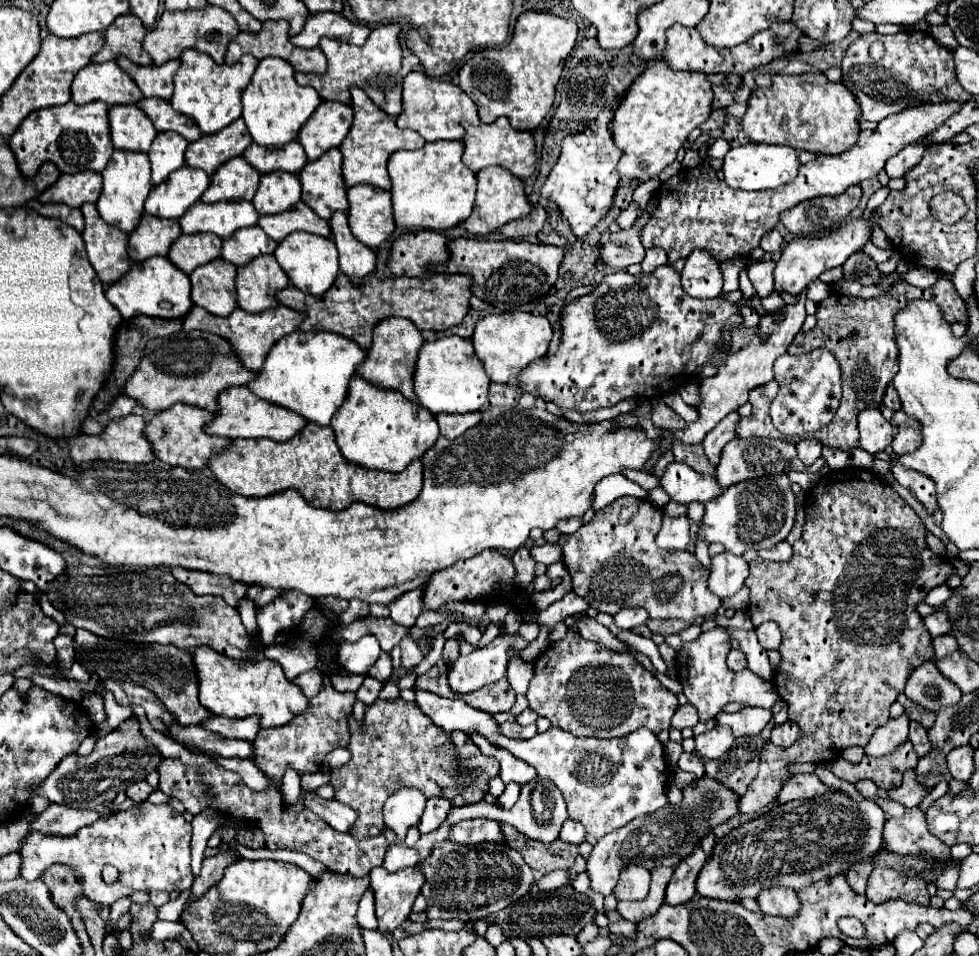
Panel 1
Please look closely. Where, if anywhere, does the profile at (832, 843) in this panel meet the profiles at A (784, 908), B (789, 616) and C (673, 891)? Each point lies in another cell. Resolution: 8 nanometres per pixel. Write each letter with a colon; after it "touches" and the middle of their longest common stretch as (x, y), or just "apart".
A: touches (769, 886)
B: touches (768, 806)
C: touches (697, 877)

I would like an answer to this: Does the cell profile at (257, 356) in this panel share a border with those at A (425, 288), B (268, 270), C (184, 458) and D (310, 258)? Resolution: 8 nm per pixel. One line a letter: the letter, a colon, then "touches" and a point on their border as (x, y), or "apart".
A: touches (296, 311)
B: touches (257, 312)
C: apart
D: apart

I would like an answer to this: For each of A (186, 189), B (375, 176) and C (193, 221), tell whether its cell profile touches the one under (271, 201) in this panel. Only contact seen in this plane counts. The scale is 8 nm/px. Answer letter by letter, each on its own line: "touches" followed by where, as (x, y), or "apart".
A: apart
B: apart
C: touches (255, 209)

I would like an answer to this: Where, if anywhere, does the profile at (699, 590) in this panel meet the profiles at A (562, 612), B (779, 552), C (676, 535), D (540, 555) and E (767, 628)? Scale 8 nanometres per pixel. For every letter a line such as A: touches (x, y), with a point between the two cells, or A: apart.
A: touches (580, 598)
B: apart
C: touches (658, 532)
D: touches (561, 551)
E: apart

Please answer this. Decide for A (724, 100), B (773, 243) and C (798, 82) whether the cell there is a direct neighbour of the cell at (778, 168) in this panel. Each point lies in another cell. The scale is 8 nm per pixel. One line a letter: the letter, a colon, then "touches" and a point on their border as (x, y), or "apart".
A: apart
B: apart
C: touches (773, 143)

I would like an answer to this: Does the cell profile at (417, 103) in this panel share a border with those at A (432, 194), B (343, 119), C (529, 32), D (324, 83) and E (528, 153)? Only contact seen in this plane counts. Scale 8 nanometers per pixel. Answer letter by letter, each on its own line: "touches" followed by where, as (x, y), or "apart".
A: touches (445, 139)
B: apart
C: touches (472, 99)
D: touches (401, 99)
E: touches (465, 129)

